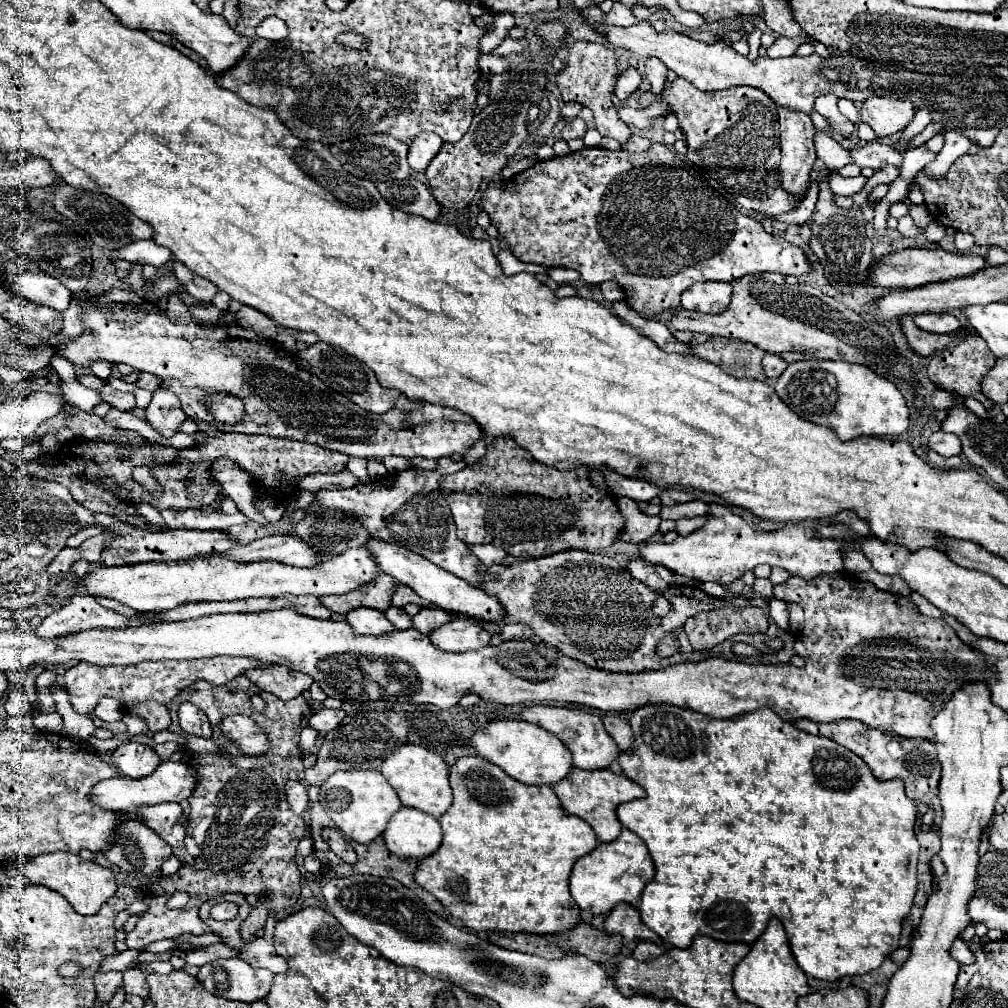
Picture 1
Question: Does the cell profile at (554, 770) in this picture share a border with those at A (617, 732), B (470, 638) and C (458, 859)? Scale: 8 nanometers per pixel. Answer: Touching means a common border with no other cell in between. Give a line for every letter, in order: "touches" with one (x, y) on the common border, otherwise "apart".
A: apart
B: apart
C: touches (509, 774)

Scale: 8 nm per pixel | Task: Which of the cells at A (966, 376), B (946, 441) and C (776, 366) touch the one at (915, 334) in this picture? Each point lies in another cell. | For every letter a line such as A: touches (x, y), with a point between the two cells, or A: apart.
A: touches (939, 349)
B: apart
C: apart

